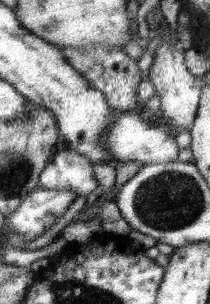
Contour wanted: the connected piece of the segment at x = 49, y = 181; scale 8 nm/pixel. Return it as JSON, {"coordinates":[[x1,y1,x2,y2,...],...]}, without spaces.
{"coordinates":[[61,148,39,176,39,187,44,189,71,189,75,197,90,195,98,189,93,163,77,151]]}

